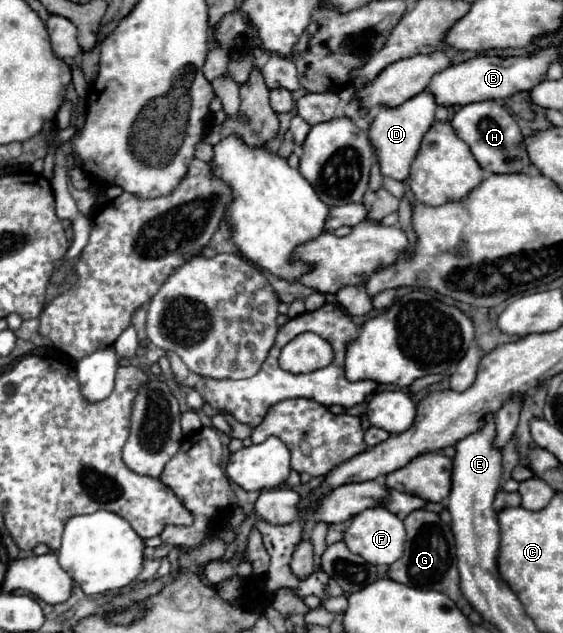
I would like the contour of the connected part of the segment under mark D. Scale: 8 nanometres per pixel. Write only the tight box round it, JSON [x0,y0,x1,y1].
[368,91,438,181]

